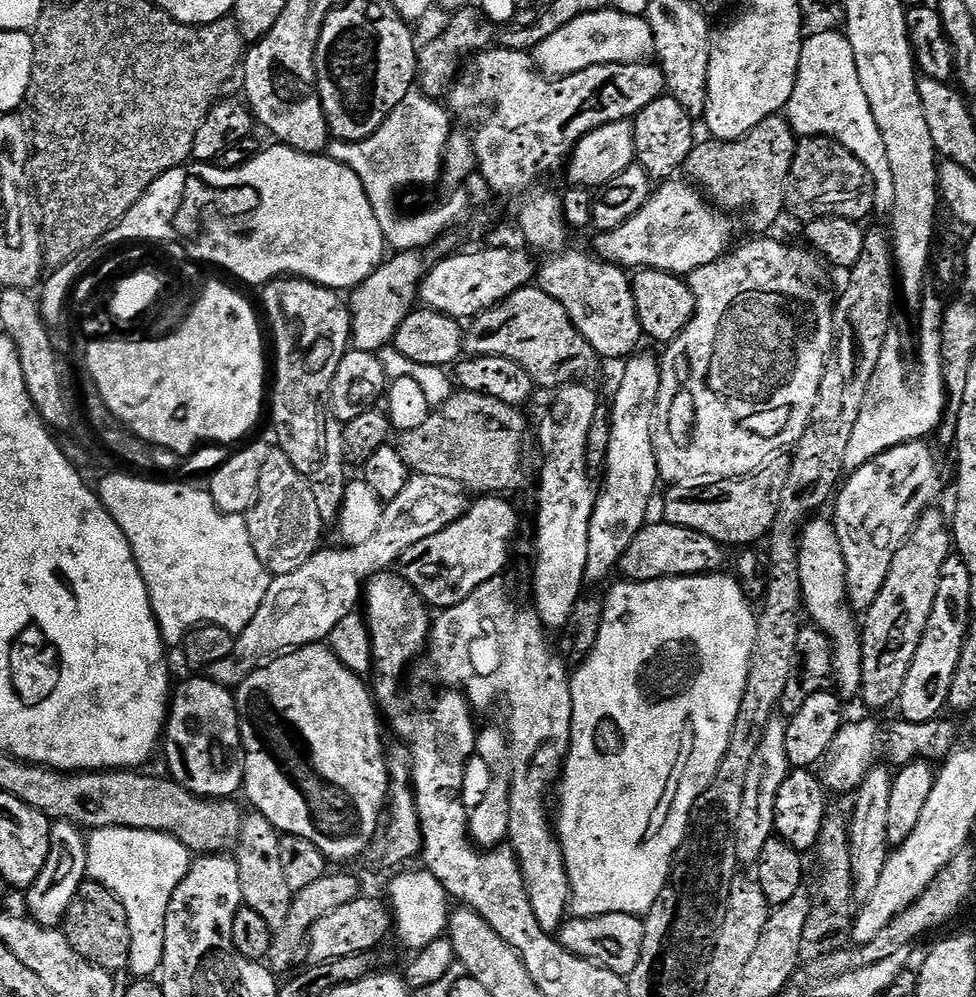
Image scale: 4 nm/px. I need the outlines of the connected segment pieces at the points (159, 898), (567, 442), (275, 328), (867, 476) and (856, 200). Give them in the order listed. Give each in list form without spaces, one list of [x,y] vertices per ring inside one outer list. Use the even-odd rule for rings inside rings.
[[[97,828],[87,833],[88,841],[88,874],[87,879],[106,886],[110,894],[122,902],[126,910],[126,918],[130,922],[130,958],[127,971],[133,972],[136,978],[152,978],[159,973],[164,953],[164,935],[166,934],[166,910],[170,906],[170,898],[174,898],[174,890],[186,878],[192,868],[193,853],[188,851],[178,838],[165,832],[154,830],[134,830],[133,828]]]
[[[584,382],[565,384],[555,393],[556,401],[548,408],[544,421],[540,424],[540,452],[544,461],[540,464],[540,493],[536,500],[536,578],[533,592],[536,594],[534,611],[549,630],[563,630],[574,614],[574,606],[585,591],[587,551],[590,543],[590,520],[594,514],[597,489],[592,489],[593,477],[586,462],[587,439],[598,407],[596,392],[587,388]]]
[[[285,276],[263,285],[264,308],[268,311],[268,324],[272,327],[270,340],[276,343],[276,381],[270,384],[270,412],[272,424],[276,427],[276,440],[279,451],[290,458],[292,467],[308,479],[314,490],[314,502],[318,502],[318,514],[326,522],[340,519],[340,507],[344,501],[346,461],[342,442],[344,425],[332,413],[332,387],[334,376],[338,374],[338,362],[350,350],[352,338],[352,313],[339,291],[323,288],[298,276]]]
[[[911,440],[902,446],[894,446],[878,454],[878,458],[855,469],[849,476],[839,485],[834,496],[834,504],[836,502],[834,523],[848,567],[848,599],[851,607],[856,610],[867,610],[874,602],[874,598],[878,598],[886,582],[886,574],[890,574],[890,562],[894,554],[898,554],[898,550],[907,542],[920,516],[927,508],[937,503],[936,499],[944,488],[944,476],[940,473],[940,460],[936,457],[935,450],[924,440]]]
[[[805,136],[797,139],[794,162],[786,182],[784,206],[787,215],[796,220],[807,222],[823,216],[837,216],[857,222],[864,222],[868,215],[876,212],[876,183],[870,170],[846,146],[842,146],[830,136]]]

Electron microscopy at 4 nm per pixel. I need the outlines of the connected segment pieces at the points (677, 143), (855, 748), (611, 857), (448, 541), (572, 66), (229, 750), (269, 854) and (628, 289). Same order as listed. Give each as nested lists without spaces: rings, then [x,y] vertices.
[[[669,94],[660,96],[646,106],[634,118],[635,163],[642,165],[653,182],[671,180],[683,169],[690,150],[698,142],[698,135],[692,129],[694,120],[688,116],[681,103]]]
[[[903,718],[897,719],[897,724],[888,724],[880,728],[876,720],[856,720],[846,722],[834,734],[834,742],[830,742],[830,750],[826,750],[818,775],[824,781],[824,787],[829,793],[855,793],[866,778],[870,769],[881,762],[892,766],[903,766],[914,760],[943,762],[947,760],[952,749],[957,747],[956,728],[945,718],[937,718],[925,724],[911,724]]]
[[[729,574],[707,576],[675,576],[673,580],[642,580],[619,582],[606,596],[604,621],[598,634],[594,650],[574,672],[572,693],[572,748],[564,760],[564,771],[560,774],[560,809],[554,812],[554,831],[560,838],[564,851],[566,870],[572,887],[570,908],[576,916],[598,914],[634,914],[643,917],[658,902],[662,890],[672,872],[672,859],[688,833],[688,823],[694,810],[694,802],[710,786],[726,746],[730,746],[730,730],[734,730],[734,718],[738,718],[738,706],[746,690],[746,678],[750,670],[750,658],[754,650],[757,613],[752,612],[739,579]]]
[[[484,494],[477,500],[480,501],[473,503],[465,515],[448,525],[446,530],[438,530],[438,534],[422,538],[422,542],[404,552],[404,579],[433,609],[453,608],[466,602],[478,586],[497,579],[508,564],[512,543],[520,532],[520,516],[503,495]]]
[[[615,10],[582,14],[558,34],[550,34],[534,50],[534,63],[546,76],[569,76],[590,66],[603,64],[643,64],[657,55],[655,36],[644,16],[631,16]]]
[[[200,674],[193,676],[196,677],[186,681],[181,688],[179,685],[171,697],[168,723],[162,737],[162,752],[168,755],[171,779],[177,780],[195,796],[207,796],[213,800],[232,798],[244,787],[244,748],[240,745],[240,715],[236,709],[236,697],[218,682]]]
[[[255,810],[249,811],[242,822],[240,843],[234,852],[238,866],[238,882],[244,899],[243,907],[258,913],[266,921],[266,926],[270,926],[273,930],[285,925],[294,895],[282,871],[281,835],[282,833],[263,814]]]
[[[568,248],[550,257],[541,268],[539,265],[538,287],[550,294],[554,302],[562,302],[566,314],[570,314],[574,326],[582,338],[590,342],[597,357],[623,361],[640,348],[638,346],[644,336],[638,310],[634,306],[632,281],[620,265],[609,264],[599,255],[589,252]]]

